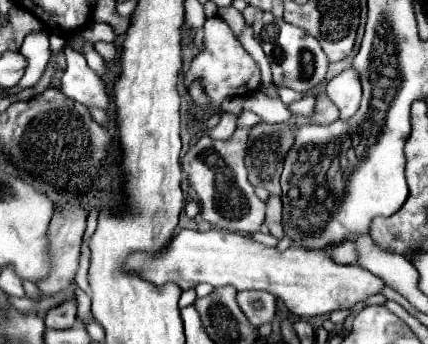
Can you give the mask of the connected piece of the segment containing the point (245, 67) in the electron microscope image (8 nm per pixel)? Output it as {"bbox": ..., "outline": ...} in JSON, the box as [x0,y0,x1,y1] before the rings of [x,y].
{"bbox":[184,17,261,111],"outline":[[[208,17],[204,23],[204,49],[194,57],[188,71],[184,73],[184,87],[190,89],[194,81],[200,81],[202,91],[212,101],[214,109],[220,111],[220,105],[226,97],[240,97],[244,93],[256,91],[261,84],[261,74],[256,61],[246,53],[240,41],[232,35],[230,27],[220,17]]]}

